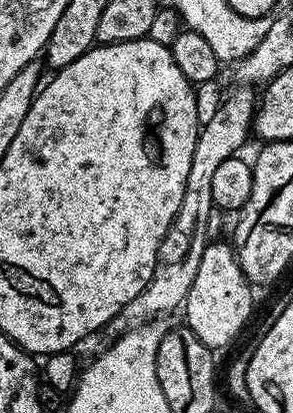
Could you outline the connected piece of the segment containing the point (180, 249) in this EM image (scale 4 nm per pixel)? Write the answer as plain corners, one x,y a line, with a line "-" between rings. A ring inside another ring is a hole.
236,87
236,90
213,111
208,117
208,122
199,126
196,142
194,143
194,155
190,159
190,175
186,175
186,187
182,191
182,203
178,207
178,215
170,223
163,241
160,243
160,254
156,256
156,269
152,272
150,283
122,311
114,320
106,326
107,332
119,335
128,332
129,329
137,329
140,325
146,325
150,321
163,318
163,313
172,313
183,306
184,300
190,295
190,287
194,287
194,278
198,275
198,267
202,264
202,255
210,244
208,228
212,225
212,213
216,209
213,198
213,174
217,168
231,157
237,156
239,150
248,141
248,133
253,132
256,106
258,104
258,93
252,87

